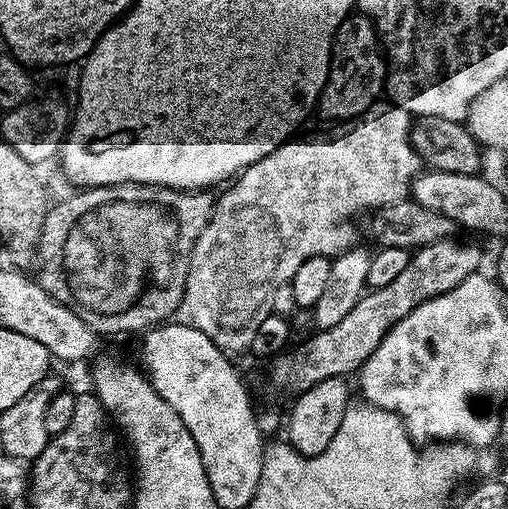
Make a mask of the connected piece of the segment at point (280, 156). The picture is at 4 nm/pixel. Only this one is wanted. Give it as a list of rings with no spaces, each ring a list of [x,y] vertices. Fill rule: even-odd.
[[[379,102],[373,104],[362,115],[355,116],[343,128],[346,129],[343,132],[336,133],[335,136],[322,136],[319,140],[298,140],[299,138],[287,140],[276,150],[272,150],[272,154],[260,158],[260,162],[243,168],[237,179],[225,189],[227,192],[222,197],[220,195],[217,197],[214,210],[210,214],[210,220],[204,226],[200,238],[196,238],[196,246],[190,255],[190,269],[184,286],[184,298],[180,302],[176,316],[181,323],[190,324],[196,330],[200,330],[200,334],[208,334],[208,338],[212,338],[212,342],[216,342],[216,346],[221,352],[235,354],[234,352],[243,351],[245,353],[250,349],[252,337],[260,327],[260,322],[264,322],[264,318],[268,318],[273,313],[274,293],[280,287],[290,283],[291,278],[296,274],[296,270],[300,270],[301,264],[308,262],[308,258],[316,258],[317,256],[333,258],[359,243],[358,232],[354,229],[353,222],[350,221],[353,216],[358,216],[361,212],[369,214],[384,207],[385,204],[398,204],[411,195],[414,180],[423,171],[424,163],[413,148],[411,140],[412,117],[410,113],[396,103]]]

